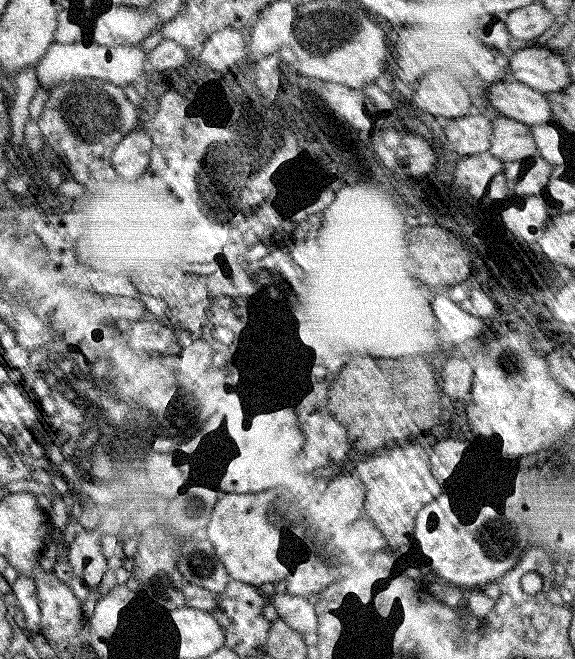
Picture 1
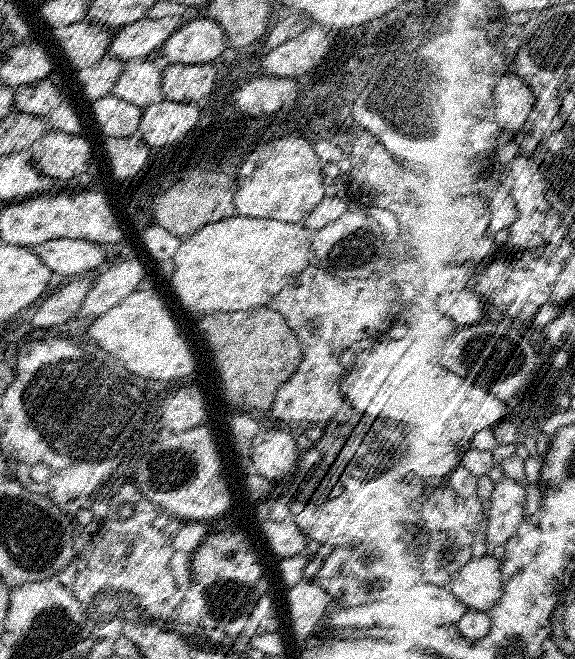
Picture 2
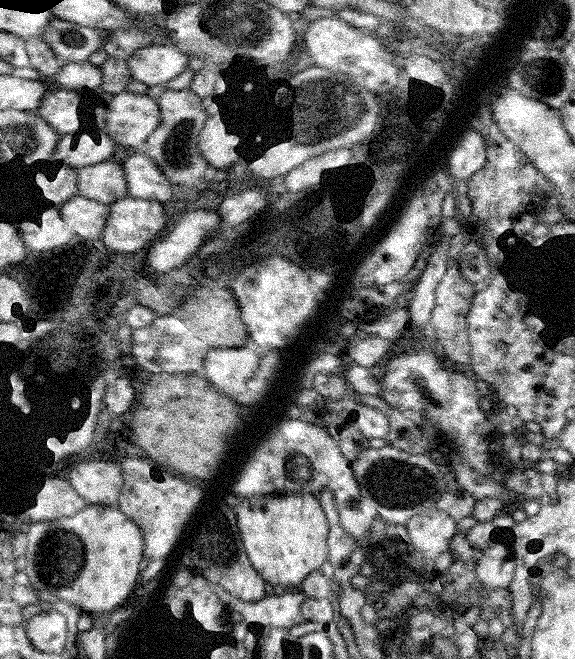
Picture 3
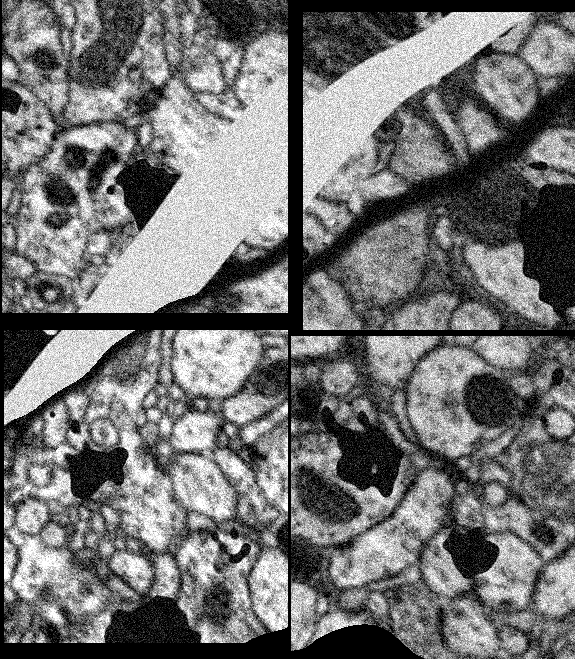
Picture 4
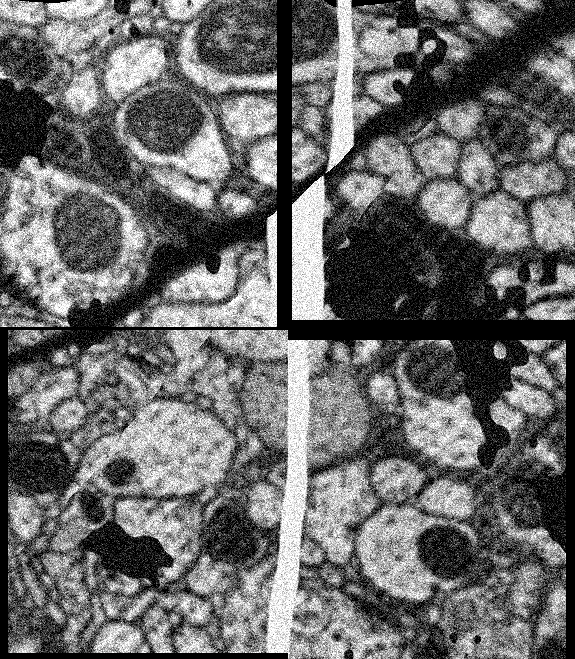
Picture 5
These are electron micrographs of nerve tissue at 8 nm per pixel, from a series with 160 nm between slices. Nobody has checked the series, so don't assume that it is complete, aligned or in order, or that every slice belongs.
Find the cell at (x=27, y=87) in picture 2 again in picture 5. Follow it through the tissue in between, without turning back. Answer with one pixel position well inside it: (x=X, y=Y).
(x=573, y=151)

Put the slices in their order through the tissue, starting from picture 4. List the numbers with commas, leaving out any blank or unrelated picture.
4, 3, 5, 1, 2

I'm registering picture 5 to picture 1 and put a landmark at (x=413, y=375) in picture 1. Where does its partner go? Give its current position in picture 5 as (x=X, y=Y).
(x=333, y=398)

